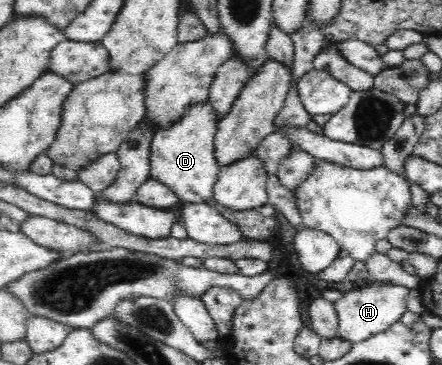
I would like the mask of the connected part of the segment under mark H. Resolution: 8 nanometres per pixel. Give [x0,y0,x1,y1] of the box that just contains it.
[334,283,410,344]

